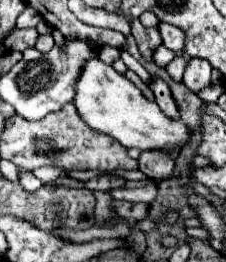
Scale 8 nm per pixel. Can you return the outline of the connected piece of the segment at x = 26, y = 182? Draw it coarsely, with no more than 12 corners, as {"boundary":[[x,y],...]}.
{"boundary":[[20,173],[20,185],[26,191],[36,191],[42,181],[32,173]]}

